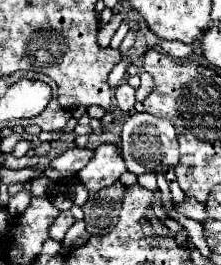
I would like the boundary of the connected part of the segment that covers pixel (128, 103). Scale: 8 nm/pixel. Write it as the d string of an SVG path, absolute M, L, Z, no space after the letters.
M121 83L117 89L115 89L115 99L117 99L117 107L121 111L131 111L135 107L135 89L127 83Z

